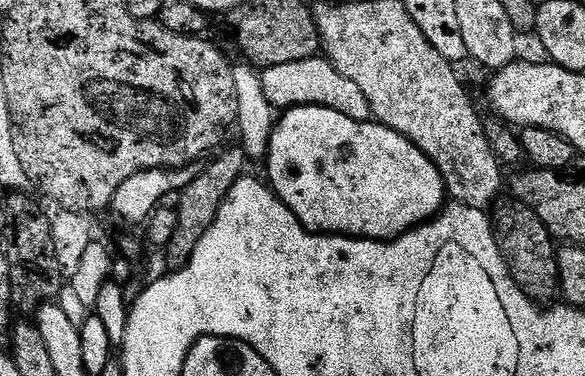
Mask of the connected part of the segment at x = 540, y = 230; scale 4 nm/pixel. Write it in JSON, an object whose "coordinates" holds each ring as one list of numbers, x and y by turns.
{"coordinates":[[511,196,497,198,490,207,490,217,494,240,506,264,508,275,515,280,520,291,533,302,551,303,557,297,560,277,556,263,557,247,548,227,542,224,539,216,526,203]]}

